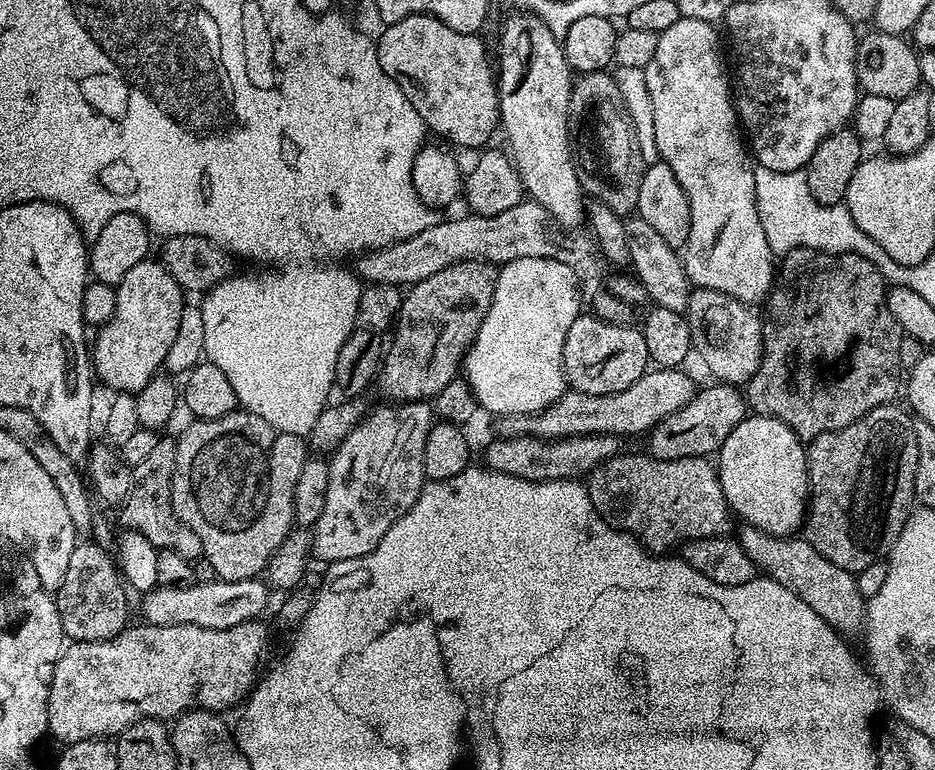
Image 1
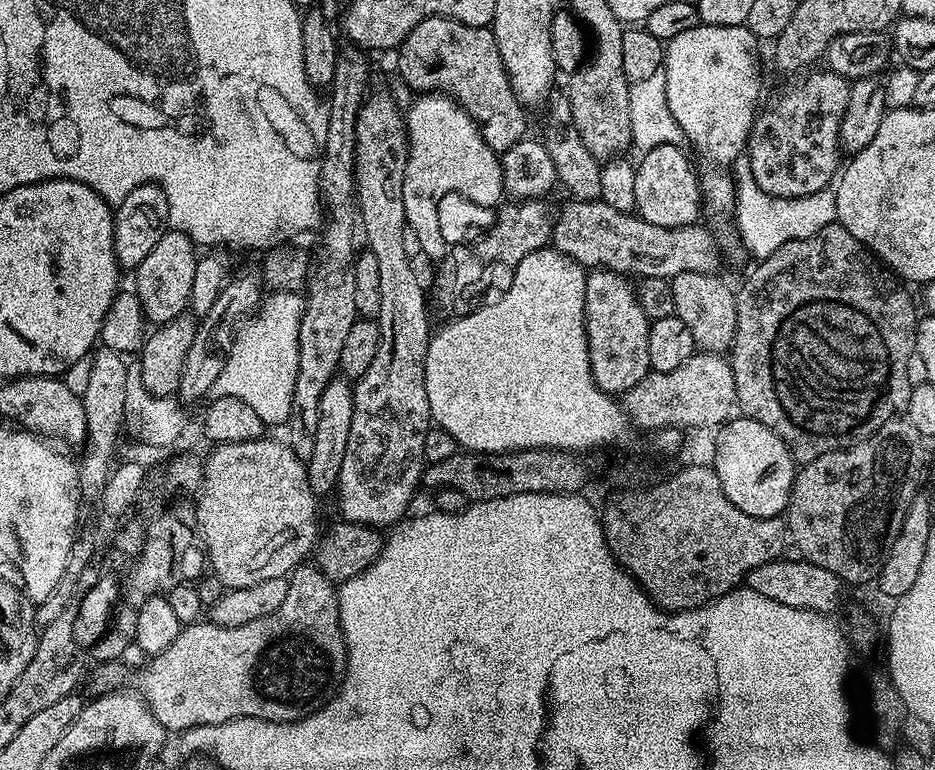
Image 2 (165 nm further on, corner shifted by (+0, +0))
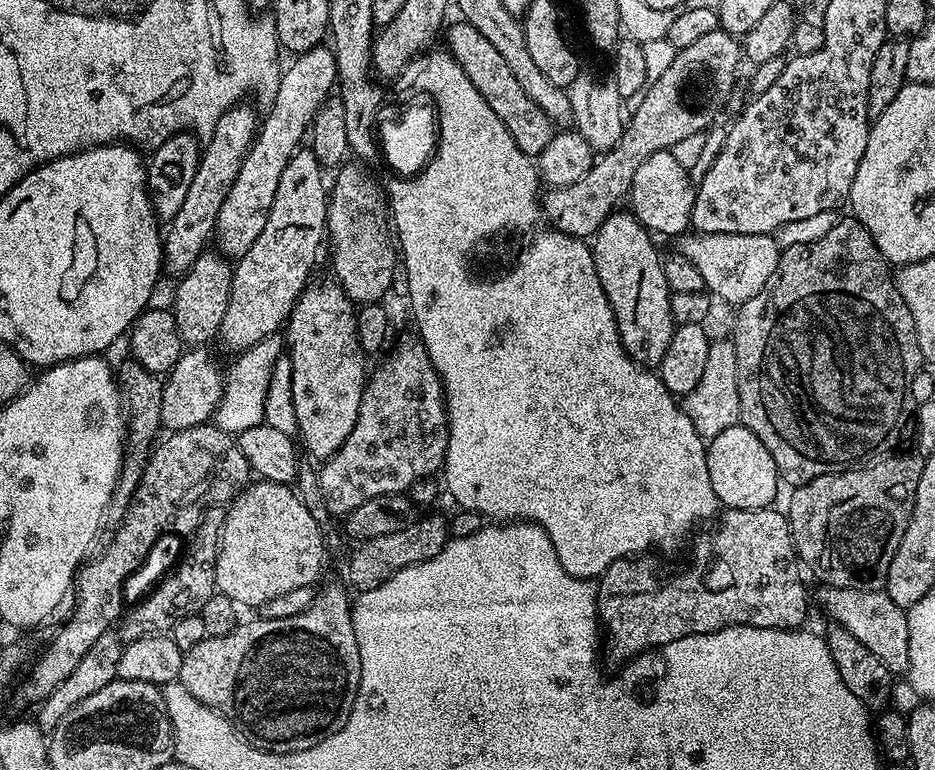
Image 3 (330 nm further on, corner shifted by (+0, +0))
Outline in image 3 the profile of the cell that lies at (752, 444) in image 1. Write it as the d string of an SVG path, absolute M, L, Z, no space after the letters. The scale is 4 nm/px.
M737 426L722 430L722 434L718 434L712 440L707 441L706 451L708 453L710 482L714 486L714 494L721 505L751 510L767 508L775 501L772 499L775 498L776 491L782 488L780 469L776 467L776 459L773 458L772 451L750 429Z

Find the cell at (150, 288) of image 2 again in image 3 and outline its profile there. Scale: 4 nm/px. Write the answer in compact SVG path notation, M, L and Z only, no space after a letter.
M241 102L228 108L222 118L218 118L212 135L201 151L200 164L190 182L190 190L186 190L186 202L182 202L178 214L167 221L168 233L162 236L162 264L175 274L187 272L189 266L205 251L207 244L204 243L213 239L218 210L222 210L222 202L226 202L228 197L228 187L236 180L244 157L254 142L258 132L258 116L256 120L255 114L246 105Z

